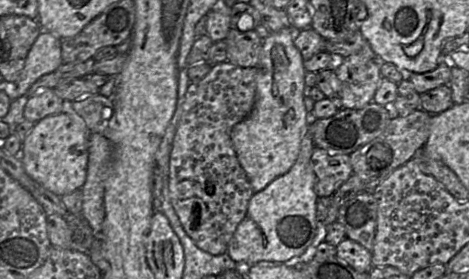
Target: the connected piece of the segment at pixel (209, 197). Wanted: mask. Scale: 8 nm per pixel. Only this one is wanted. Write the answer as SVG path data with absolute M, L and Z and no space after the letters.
M225 61L212 64L211 70L203 79L198 83L191 83L183 103L183 113L170 155L170 199L187 235L198 248L211 255L226 253L237 226L246 215L249 200L255 193L237 159L230 137L233 126L245 119L252 111L255 95L256 68L241 67Z

